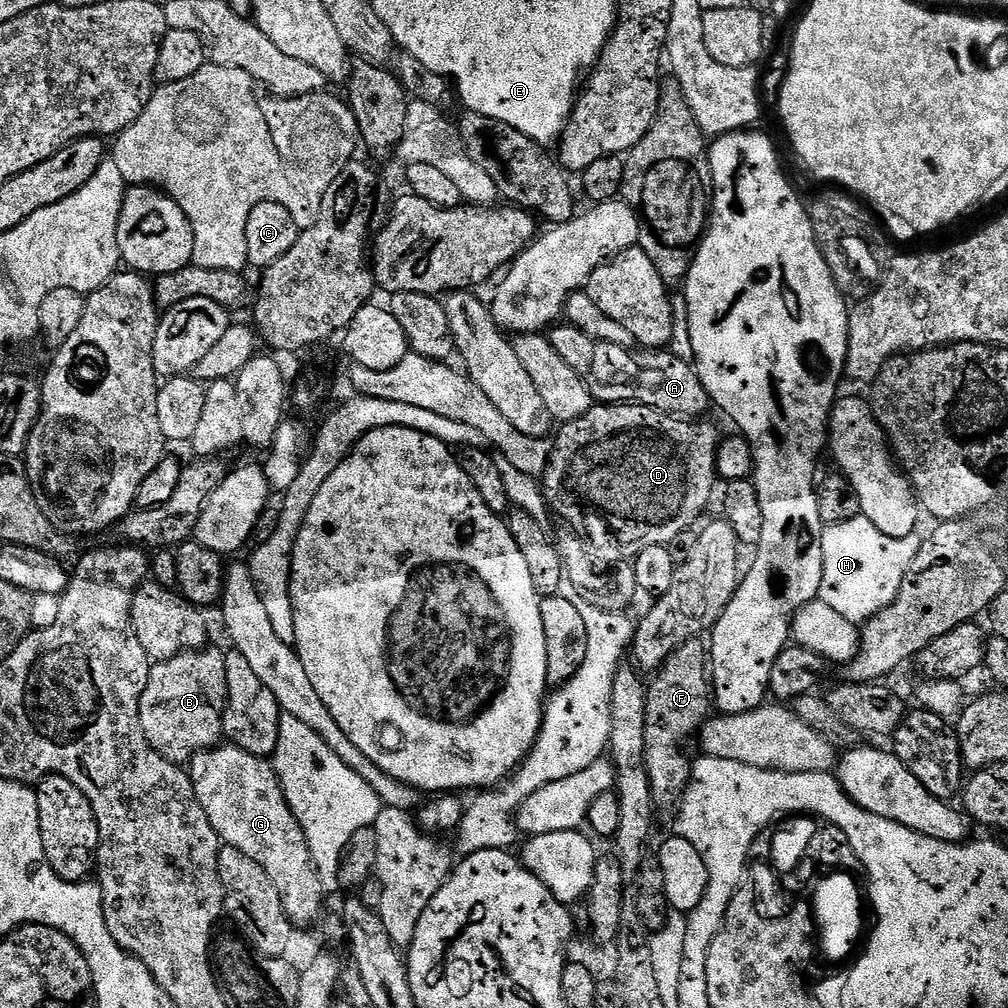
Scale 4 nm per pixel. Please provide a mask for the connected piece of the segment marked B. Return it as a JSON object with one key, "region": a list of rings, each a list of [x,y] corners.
{"region":[[[210,646],[203,650],[182,651],[169,660],[157,663],[148,673],[148,685],[140,695],[142,734],[146,734],[146,742],[150,742],[152,750],[174,766],[187,765],[193,756],[221,743],[224,736],[224,705],[228,699],[224,658],[223,651]]]}

